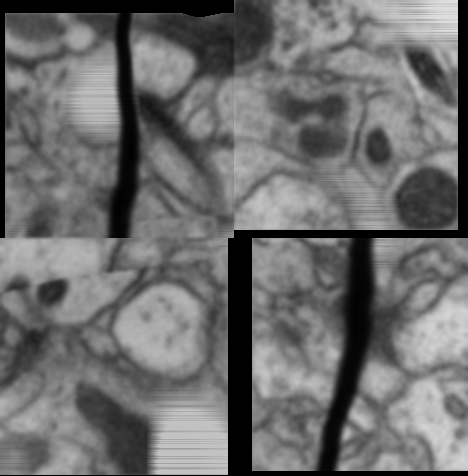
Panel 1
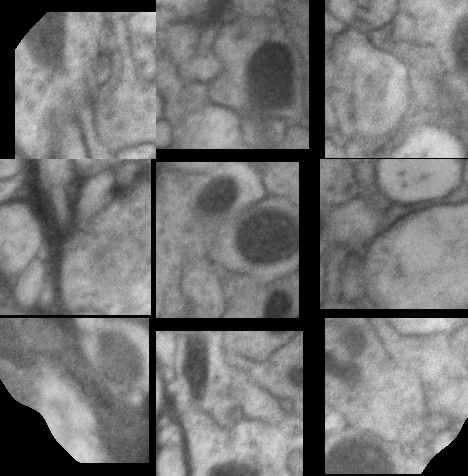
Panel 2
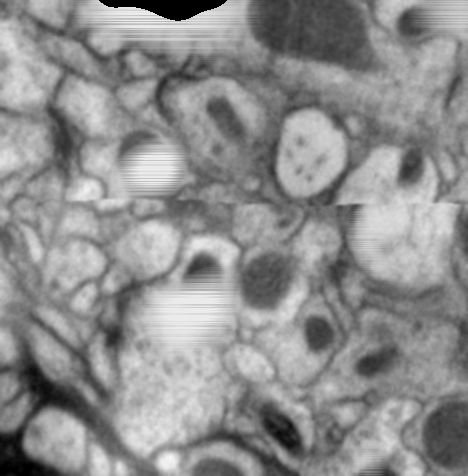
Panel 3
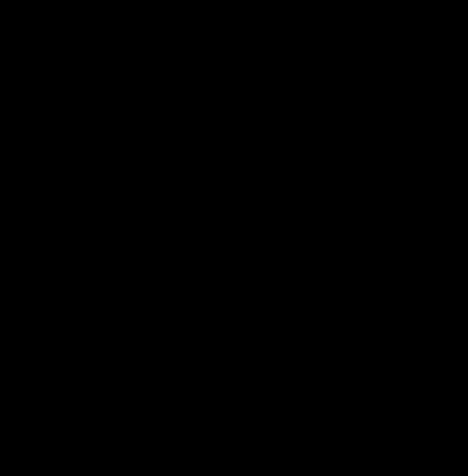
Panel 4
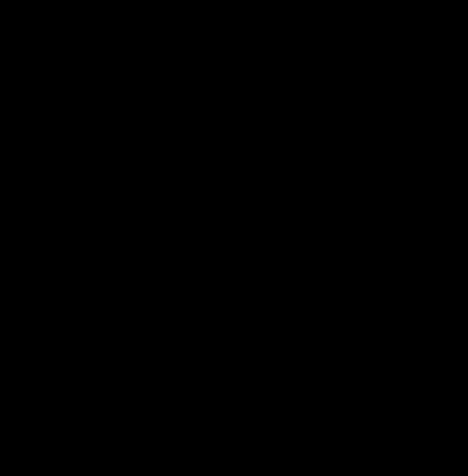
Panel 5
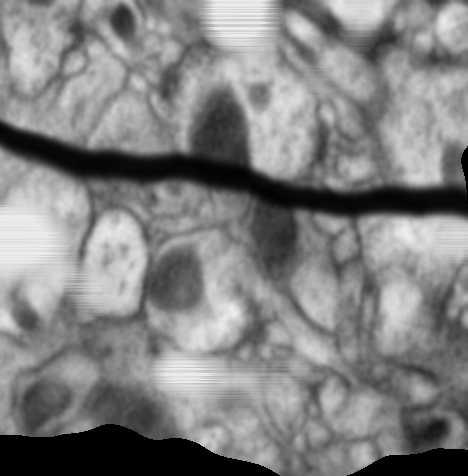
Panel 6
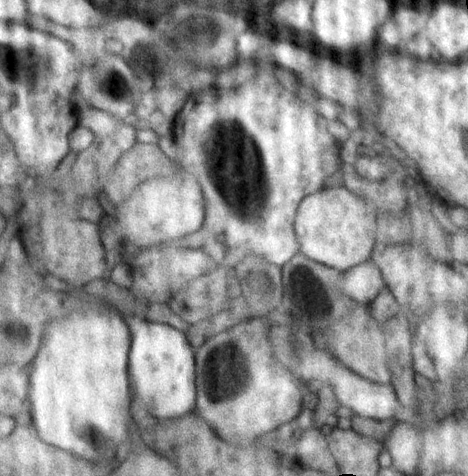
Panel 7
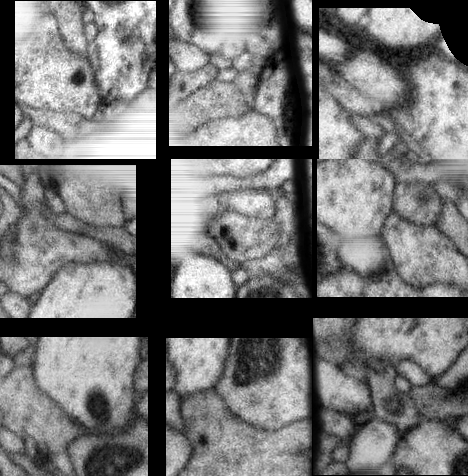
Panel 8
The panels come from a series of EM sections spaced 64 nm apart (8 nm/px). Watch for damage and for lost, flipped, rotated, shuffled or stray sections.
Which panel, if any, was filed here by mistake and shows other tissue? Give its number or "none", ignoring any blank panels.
none

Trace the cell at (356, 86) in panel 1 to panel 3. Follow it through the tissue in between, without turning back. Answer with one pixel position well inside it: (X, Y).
(422, 356)

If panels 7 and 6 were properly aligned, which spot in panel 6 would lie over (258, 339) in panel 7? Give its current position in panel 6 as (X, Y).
(216, 249)

